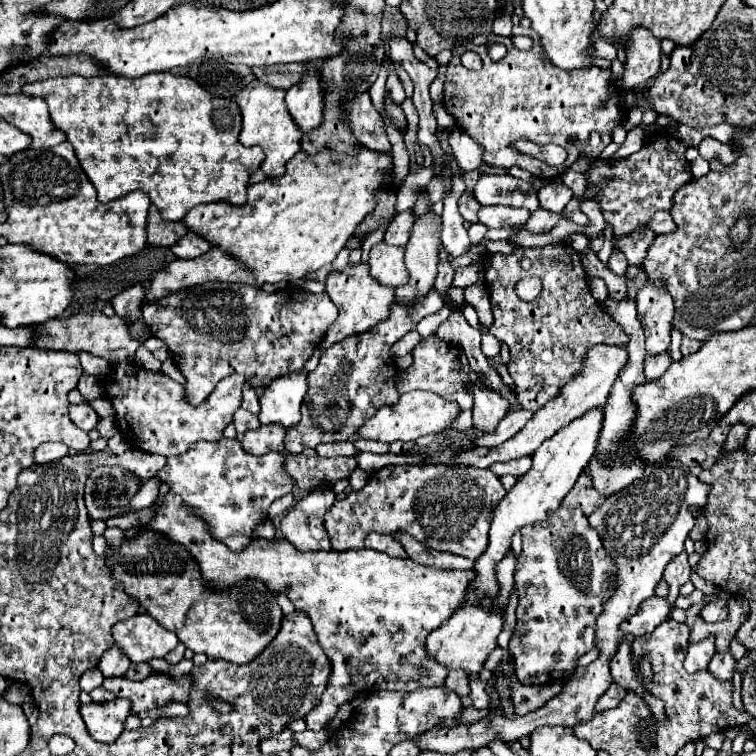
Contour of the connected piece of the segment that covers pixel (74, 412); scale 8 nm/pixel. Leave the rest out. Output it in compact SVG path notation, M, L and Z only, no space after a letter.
M83 402L83 404L73 404L73 406L69 408L69 412L71 412L73 424L79 426L81 430L85 430L85 432L93 430L93 428L97 426L97 422L99 422L95 410L93 410L87 402Z

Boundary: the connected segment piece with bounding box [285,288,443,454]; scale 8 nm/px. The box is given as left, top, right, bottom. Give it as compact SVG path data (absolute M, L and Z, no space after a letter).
M433 288L421 302L411 310L401 304L393 304L391 316L385 320L385 334L357 334L345 338L345 342L333 344L321 354L319 366L309 372L309 390L301 406L301 422L287 430L285 450L289 454L299 454L305 448L315 448L323 442L349 440L359 426L369 420L381 406L391 406L399 400L395 388L395 360L391 358L391 346L409 330L415 330L417 322L427 314L435 314L443 308L443 298Z

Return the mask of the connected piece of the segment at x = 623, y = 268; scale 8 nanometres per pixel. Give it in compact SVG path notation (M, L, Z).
M613 250L613 254L609 256L609 262L607 262L607 268L609 268L613 274L623 276L623 274L627 272L627 258L625 258L619 250Z

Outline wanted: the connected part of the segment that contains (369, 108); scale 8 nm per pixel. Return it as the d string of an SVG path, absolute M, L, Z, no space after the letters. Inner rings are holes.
M369 92L357 94L355 100L345 106L345 114L361 146L379 154L391 154L391 142L385 134L383 118L371 104Z

